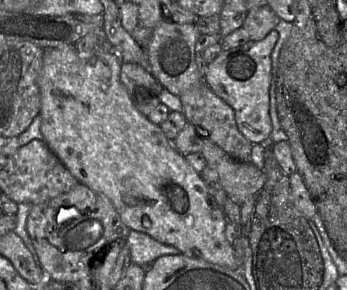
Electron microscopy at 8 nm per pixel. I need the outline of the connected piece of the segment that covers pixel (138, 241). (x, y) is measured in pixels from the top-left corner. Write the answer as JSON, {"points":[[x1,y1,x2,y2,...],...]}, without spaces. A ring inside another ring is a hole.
{"points":[[130,229,127,235,131,263,141,267,149,266,163,255,181,254,181,251,171,245,166,245,153,239,149,235]]}

